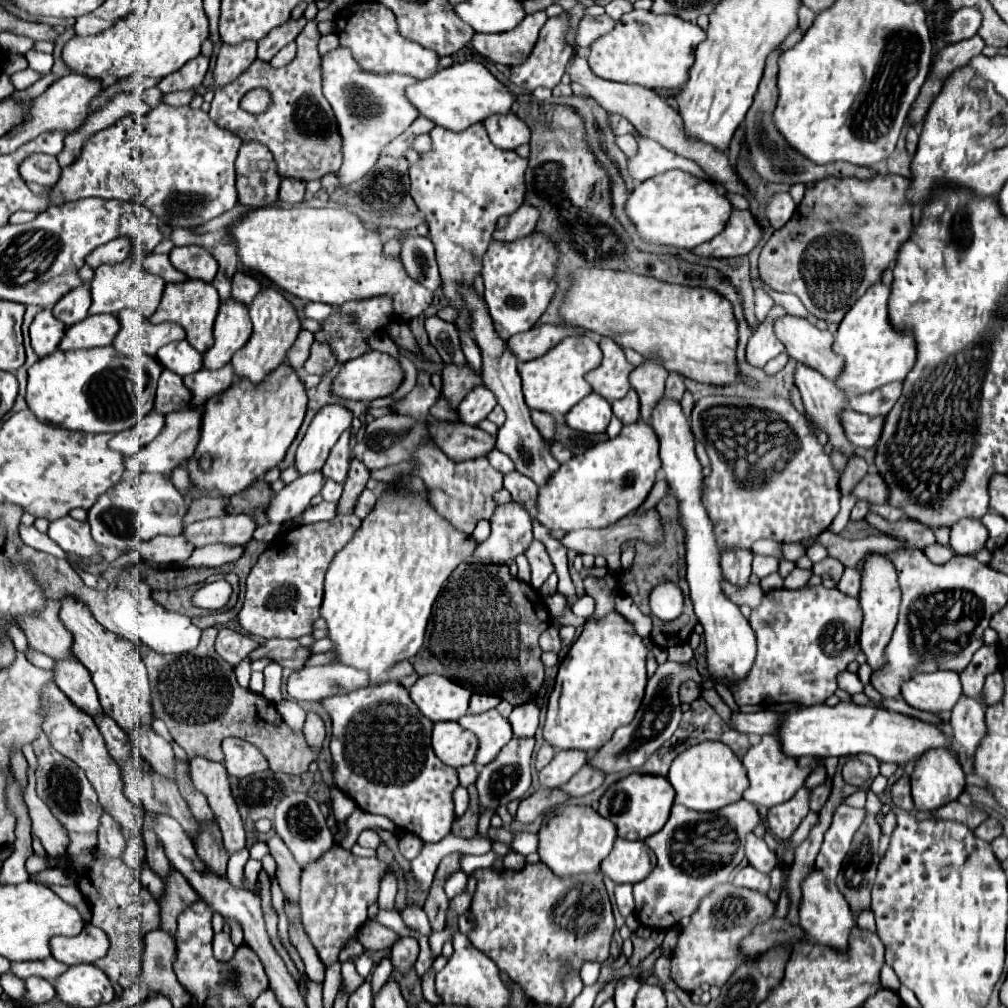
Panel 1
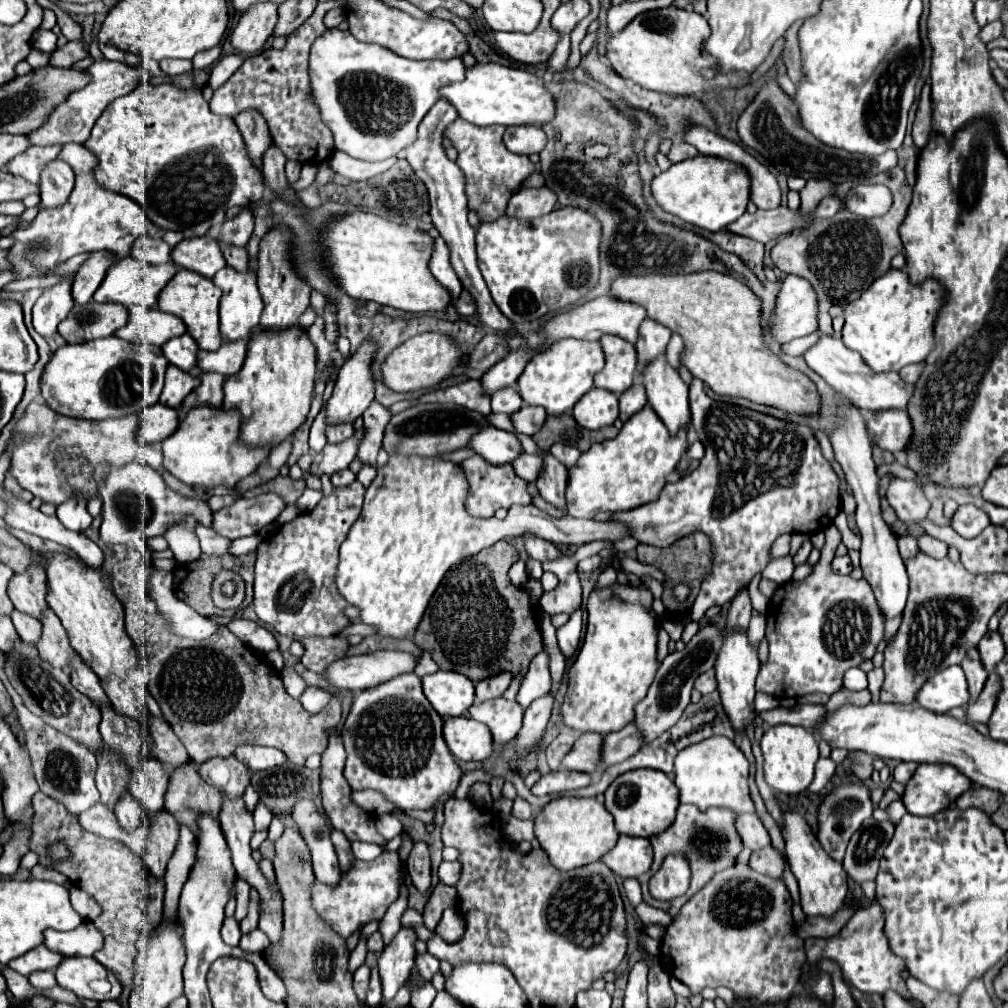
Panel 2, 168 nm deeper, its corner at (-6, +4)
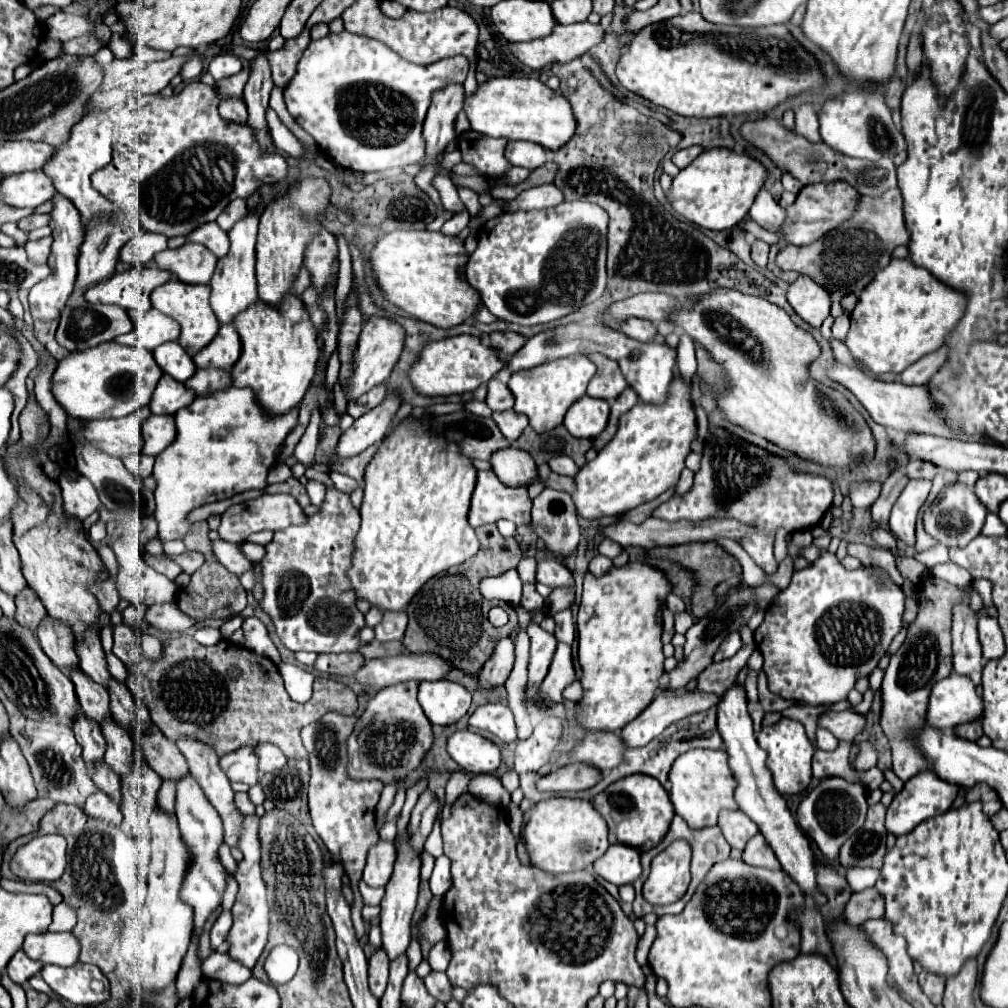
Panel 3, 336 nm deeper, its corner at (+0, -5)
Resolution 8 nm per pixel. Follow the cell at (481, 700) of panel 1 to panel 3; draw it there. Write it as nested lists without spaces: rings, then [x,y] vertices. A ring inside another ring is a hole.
[[[501,639],[497,641],[493,655],[489,657],[489,661],[485,661],[479,679],[483,687],[495,687],[495,685],[503,685],[513,669],[513,641],[511,639]]]

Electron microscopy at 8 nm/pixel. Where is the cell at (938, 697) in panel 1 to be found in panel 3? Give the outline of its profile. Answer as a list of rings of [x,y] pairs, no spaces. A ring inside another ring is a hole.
[[[953,673],[933,687],[927,711],[927,725],[939,731],[949,731],[957,725],[977,721],[981,715],[983,699],[979,697],[969,677]]]

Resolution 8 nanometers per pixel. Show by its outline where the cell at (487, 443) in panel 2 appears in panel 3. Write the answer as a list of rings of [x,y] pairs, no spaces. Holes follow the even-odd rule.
[[[513,447],[493,453],[491,465],[499,481],[503,481],[509,487],[529,487],[529,483],[535,483],[539,477],[533,457]]]

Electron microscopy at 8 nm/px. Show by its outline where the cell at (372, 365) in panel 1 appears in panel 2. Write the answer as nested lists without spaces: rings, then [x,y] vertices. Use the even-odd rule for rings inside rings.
[[[419,334],[397,346],[381,364],[381,382],[395,392],[413,392],[419,388],[431,388],[445,380],[453,368],[461,364],[459,348],[443,334]]]

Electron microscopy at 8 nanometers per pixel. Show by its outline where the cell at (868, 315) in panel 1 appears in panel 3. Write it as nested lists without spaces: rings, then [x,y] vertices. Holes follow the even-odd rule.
[[[893,259],[885,269],[877,273],[877,277],[869,283],[869,289],[863,289],[859,303],[851,313],[851,329],[845,339],[845,345],[851,349],[855,359],[859,359],[871,373],[893,373],[899,375],[903,369],[919,361],[919,357],[937,351],[947,333],[955,329],[957,321],[961,321],[967,305],[967,295],[957,289],[937,281],[929,271],[913,267],[909,259]]]

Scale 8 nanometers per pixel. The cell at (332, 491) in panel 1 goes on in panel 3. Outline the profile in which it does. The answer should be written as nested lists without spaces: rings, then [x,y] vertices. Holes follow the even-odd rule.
[[[337,471],[331,473],[331,479],[333,479],[333,483],[335,483],[335,489],[339,489],[339,491],[343,491],[343,493],[347,493],[347,495],[351,495],[351,493],[359,487],[359,483],[357,483],[355,479],[351,479],[349,475],[337,473]]]

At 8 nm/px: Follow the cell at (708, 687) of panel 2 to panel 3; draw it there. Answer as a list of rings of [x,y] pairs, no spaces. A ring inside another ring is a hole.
[[[743,645],[731,659],[719,661],[719,663],[711,663],[701,675],[699,675],[699,683],[697,689],[707,691],[707,693],[717,693],[723,695],[737,679],[739,671],[745,667],[749,655],[753,653],[755,645]]]

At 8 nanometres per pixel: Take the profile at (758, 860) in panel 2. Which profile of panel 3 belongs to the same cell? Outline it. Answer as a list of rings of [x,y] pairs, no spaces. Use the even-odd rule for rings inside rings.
[[[757,833],[753,839],[749,839],[745,851],[743,851],[743,861],[753,865],[753,867],[765,867],[765,869],[781,869],[773,849],[769,847],[769,843],[765,841],[765,837],[761,833]]]

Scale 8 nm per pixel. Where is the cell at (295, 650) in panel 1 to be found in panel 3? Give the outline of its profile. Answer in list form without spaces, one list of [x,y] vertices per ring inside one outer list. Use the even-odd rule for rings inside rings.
[[[329,653],[329,655],[319,655],[315,661],[315,671],[331,677],[347,677],[355,675],[357,669],[361,669],[365,663],[361,653]]]

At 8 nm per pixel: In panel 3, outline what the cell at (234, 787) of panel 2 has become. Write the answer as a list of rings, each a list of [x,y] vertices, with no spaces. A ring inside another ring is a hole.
[[[245,745],[227,753],[219,761],[221,769],[231,781],[259,781],[259,767],[257,767],[257,753],[255,747]]]

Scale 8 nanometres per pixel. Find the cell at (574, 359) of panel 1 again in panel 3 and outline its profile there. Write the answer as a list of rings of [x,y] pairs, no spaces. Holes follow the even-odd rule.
[[[573,355],[555,359],[533,369],[515,371],[509,379],[509,389],[515,395],[515,411],[529,419],[529,425],[537,433],[545,433],[563,423],[567,409],[585,395],[587,383],[595,373],[595,365],[585,355]]]

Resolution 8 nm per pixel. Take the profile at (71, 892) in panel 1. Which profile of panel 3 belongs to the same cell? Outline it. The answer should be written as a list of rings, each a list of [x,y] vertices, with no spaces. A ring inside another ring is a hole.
[[[59,903],[53,907],[53,921],[49,925],[49,931],[71,931],[73,925],[77,923],[77,917],[73,913],[73,909],[69,909],[69,905]]]

